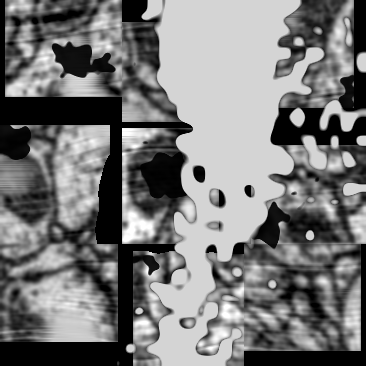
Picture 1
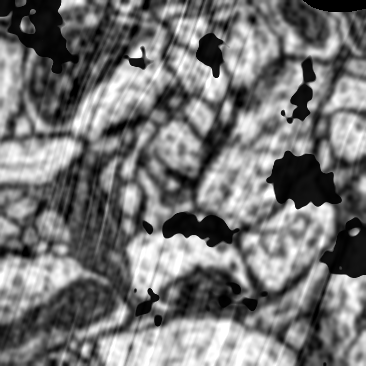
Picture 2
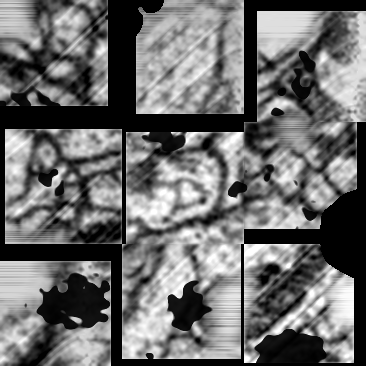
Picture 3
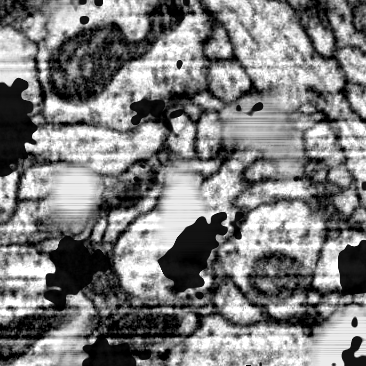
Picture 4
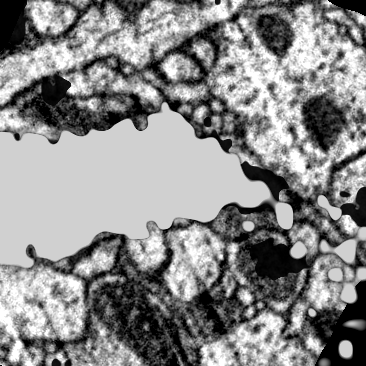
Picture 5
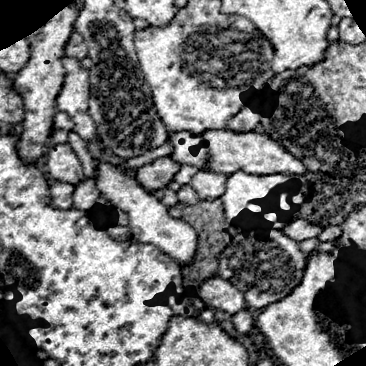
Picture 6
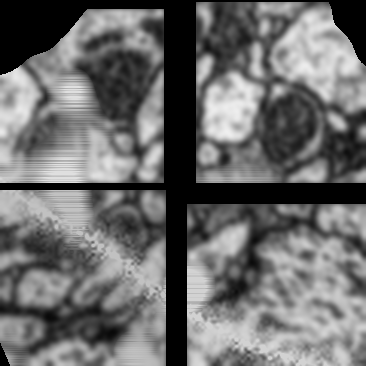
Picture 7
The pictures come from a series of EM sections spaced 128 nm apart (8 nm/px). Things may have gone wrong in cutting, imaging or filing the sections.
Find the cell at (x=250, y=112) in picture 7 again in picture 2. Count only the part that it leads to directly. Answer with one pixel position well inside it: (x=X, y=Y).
(x=173, y=271)

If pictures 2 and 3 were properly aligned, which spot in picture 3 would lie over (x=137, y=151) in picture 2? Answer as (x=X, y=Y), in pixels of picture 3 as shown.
(x=75, y=219)

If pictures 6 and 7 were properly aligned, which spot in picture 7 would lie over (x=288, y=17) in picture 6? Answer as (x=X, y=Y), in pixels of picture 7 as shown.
(x=21, y=99)

